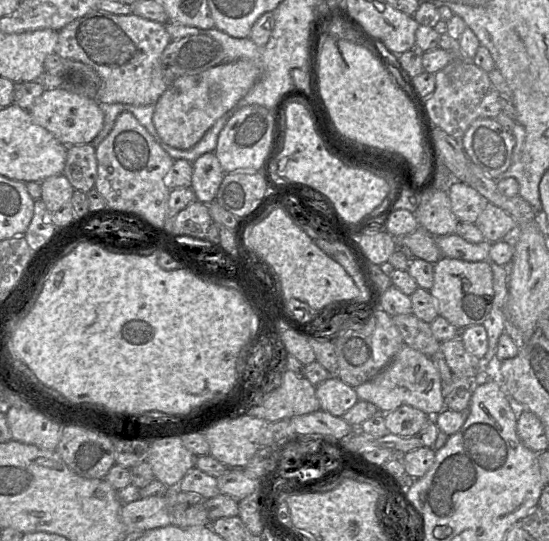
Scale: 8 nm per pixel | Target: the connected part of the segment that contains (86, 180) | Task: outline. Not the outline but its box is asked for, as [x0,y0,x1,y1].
[63,144,97,193]

